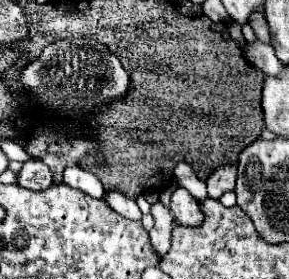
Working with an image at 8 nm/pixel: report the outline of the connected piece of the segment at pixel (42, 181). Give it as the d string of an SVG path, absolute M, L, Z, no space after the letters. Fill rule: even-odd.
M24 163L24 169L18 173L18 185L32 189L32 191L42 191L54 185L54 175L46 167L46 163Z

